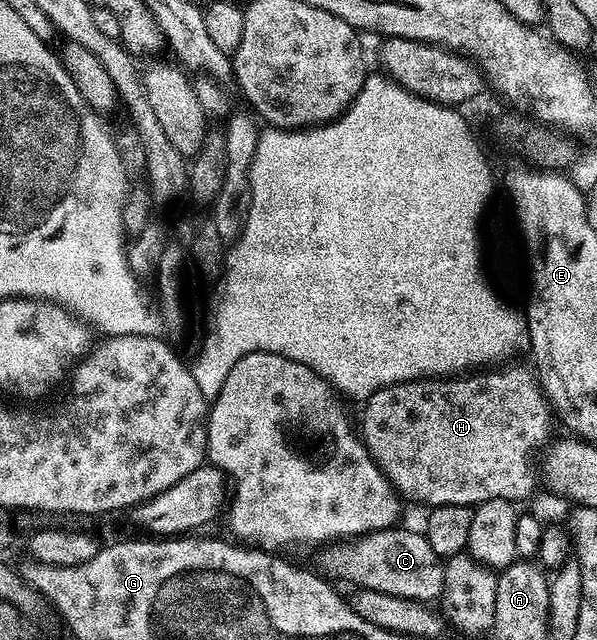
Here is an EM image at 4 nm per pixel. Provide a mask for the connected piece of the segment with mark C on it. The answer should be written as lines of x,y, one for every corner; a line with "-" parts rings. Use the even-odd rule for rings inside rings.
392,525
385,530
367,532
339,541
321,555
321,568
328,576
343,579
352,586
377,590
405,599
429,603
436,600
442,589
443,565
433,552
426,534
-
337,544
337,545
335,545

